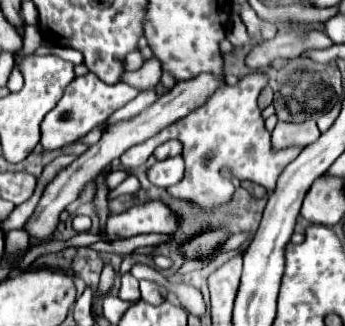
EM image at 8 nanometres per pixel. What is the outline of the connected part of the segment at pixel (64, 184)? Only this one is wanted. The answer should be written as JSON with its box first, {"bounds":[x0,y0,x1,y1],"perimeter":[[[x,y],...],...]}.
{"bounds":[25,73,225,239],"perimeter":[[[201,73],[197,75],[195,79],[189,79],[189,81],[179,81],[173,89],[167,91],[167,95],[163,95],[163,99],[159,99],[159,103],[155,103],[155,107],[143,111],[143,115],[139,115],[139,119],[129,119],[127,123],[117,123],[115,127],[111,127],[111,131],[105,131],[101,141],[93,147],[89,147],[75,163],[71,163],[69,167],[65,167],[63,171],[57,173],[57,177],[45,187],[43,191],[43,197],[33,213],[33,217],[29,219],[29,223],[25,225],[25,229],[29,231],[31,237],[37,237],[37,239],[47,239],[53,229],[57,227],[57,221],[59,221],[59,213],[71,203],[77,199],[77,195],[81,193],[81,189],[91,183],[95,179],[95,175],[105,169],[113,159],[117,159],[123,151],[127,151],[129,147],[137,145],[137,143],[143,143],[147,141],[149,137],[157,135],[161,129],[169,127],[171,123],[183,119],[185,115],[189,115],[191,111],[203,107],[209,97],[221,87],[225,85],[225,75],[209,75],[209,73]]]}

